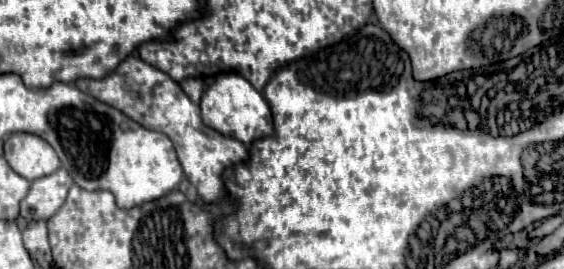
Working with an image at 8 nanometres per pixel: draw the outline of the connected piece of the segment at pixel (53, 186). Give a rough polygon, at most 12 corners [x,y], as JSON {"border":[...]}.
{"border":[[65,168],[33,180],[21,202],[27,222],[49,220],[73,180]]}

